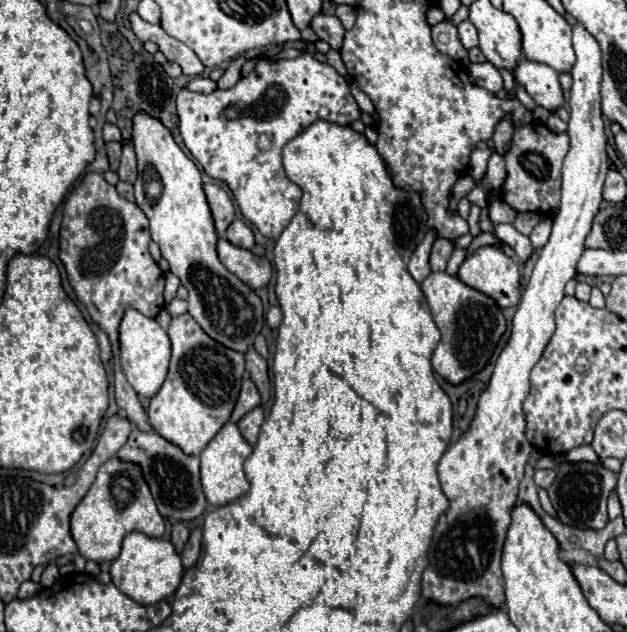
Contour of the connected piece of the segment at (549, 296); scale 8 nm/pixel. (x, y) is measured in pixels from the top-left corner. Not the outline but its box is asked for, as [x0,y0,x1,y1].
[422,24,608,610]

